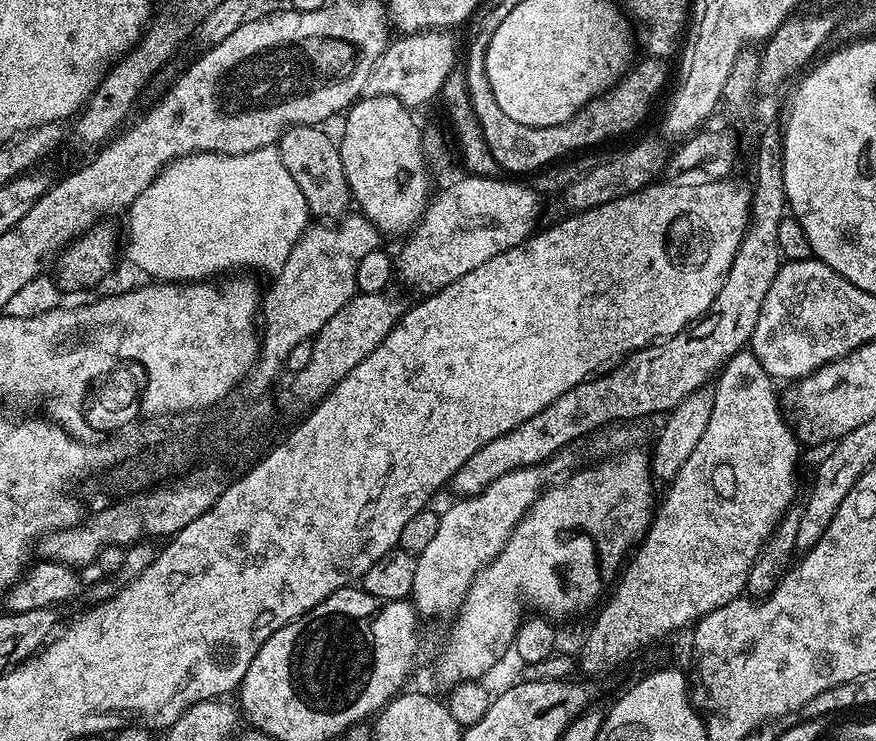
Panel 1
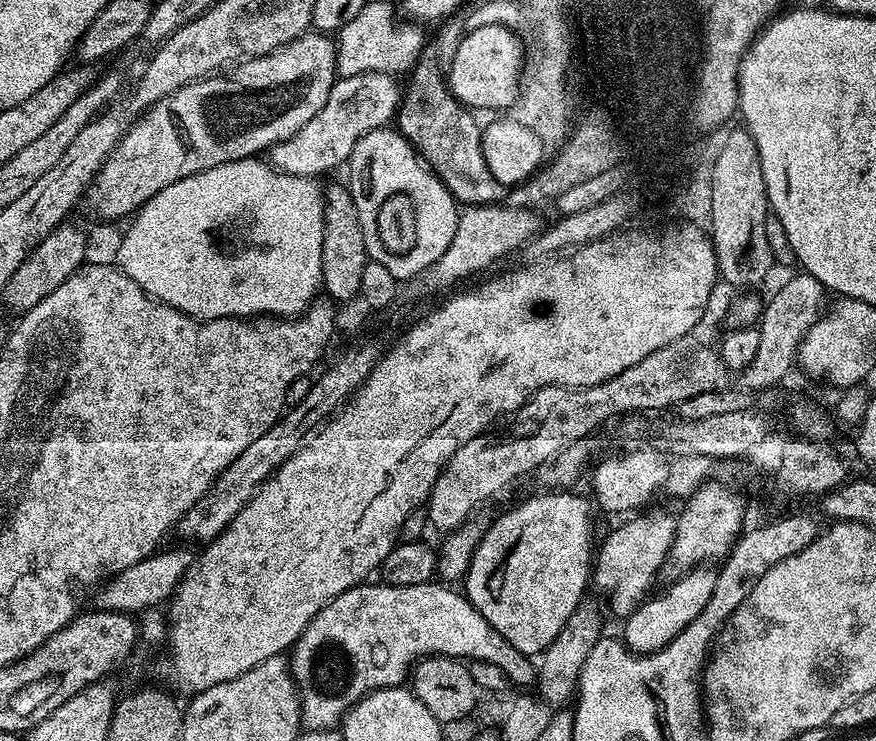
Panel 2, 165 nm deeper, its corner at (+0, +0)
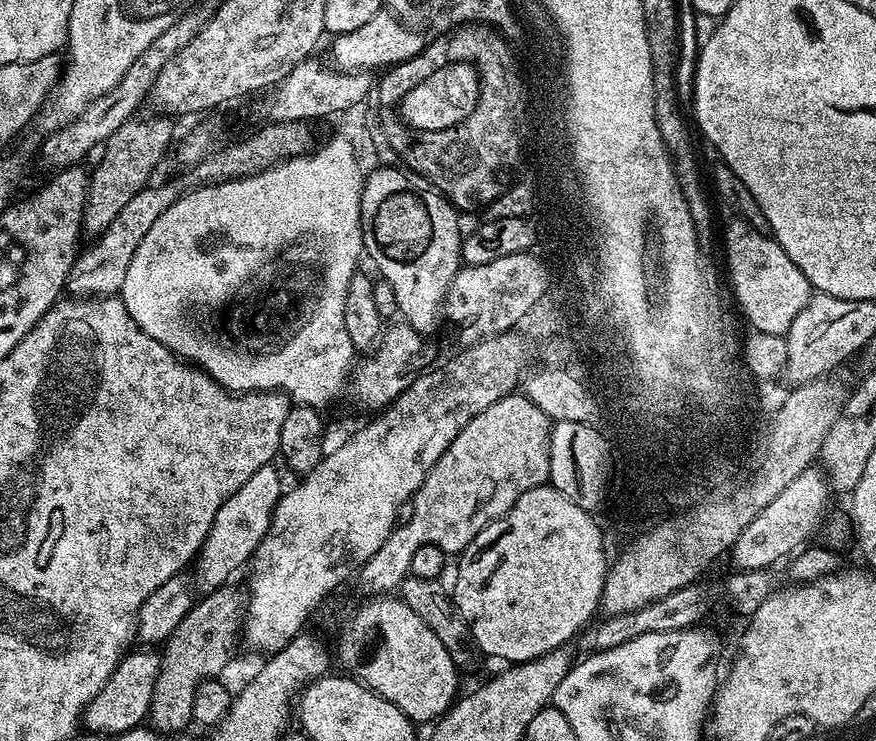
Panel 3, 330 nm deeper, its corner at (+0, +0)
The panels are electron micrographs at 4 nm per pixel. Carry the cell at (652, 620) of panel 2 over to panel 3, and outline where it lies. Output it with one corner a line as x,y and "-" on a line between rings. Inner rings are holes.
819,467
807,468
801,476
794,478
794,482
790,482
790,486
786,486
786,490
782,490
782,494
774,498
774,502
767,504
744,527
742,534
738,534
730,549
730,557
737,564
735,567
740,570
771,569
775,560
788,555
791,557
801,545
808,542
803,540
810,539
812,531
821,527
829,511
828,492
830,493
829,477

